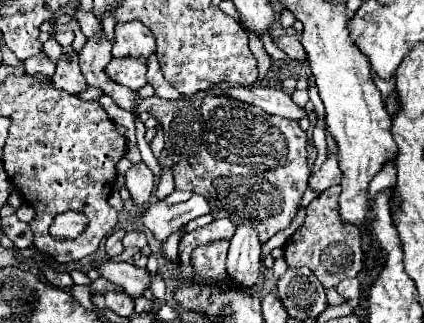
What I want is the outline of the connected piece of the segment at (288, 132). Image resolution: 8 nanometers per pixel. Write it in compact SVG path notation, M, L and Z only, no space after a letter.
M102 36L100 40L90 38L90 40L86 42L86 46L80 50L80 68L82 68L82 74L84 74L84 78L86 78L86 82L88 82L90 86L96 86L96 88L100 88L102 92L106 92L106 94L108 94L108 96L110 96L110 98L112 98L120 108L124 108L124 110L132 110L132 108L136 108L136 112L144 112L144 110L148 110L148 112L152 112L152 114L158 118L158 122L160 122L162 128L164 128L166 152L168 152L168 156L174 160L174 164L172 164L172 174L174 174L176 190L184 190L184 192L192 192L192 194L200 194L200 196L204 196L204 198L208 200L208 204L210 204L210 214L212 214L214 218L228 218L228 220L232 220L236 226L240 226L240 224L252 226L252 228L258 232L260 242L266 242L266 240L270 240L276 232L284 230L284 228L290 224L290 220L294 218L294 214L298 212L298 206L300 206L300 202L302 202L302 194L306 192L306 188L308 188L308 178L310 178L308 152L306 152L306 148L308 148L308 136L306 136L306 132L300 128L300 124L298 124L296 120L276 118L276 116L272 116L272 114L268 114L268 112L264 112L264 110L260 110L260 108L256 108L256 106L248 106L248 104L244 104L244 102L240 102L240 100L234 100L234 98L228 98L228 96L196 94L196 96L192 96L192 98L180 98L180 100L162 100L162 98L158 98L158 96L138 100L136 94L134 94L132 90L128 90L128 88L124 88L124 86L116 86L116 84L114 84L114 82L104 74L104 66L112 60L110 48L112 48L112 44L108 42L106 36Z

